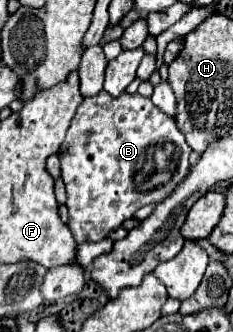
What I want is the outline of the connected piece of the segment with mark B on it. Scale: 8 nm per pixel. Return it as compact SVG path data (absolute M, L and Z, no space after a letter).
M101 91L95 97L83 99L57 155L61 161L61 177L67 189L67 209L71 219L69 229L75 241L79 243L101 241L107 237L109 231L119 229L123 221L131 219L139 207L165 201L191 169L191 163L189 163L191 147L185 143L185 137L181 135L181 131L177 131L175 121L165 117L151 103L151 99L141 97L139 93L137 95L123 93L117 99Z

